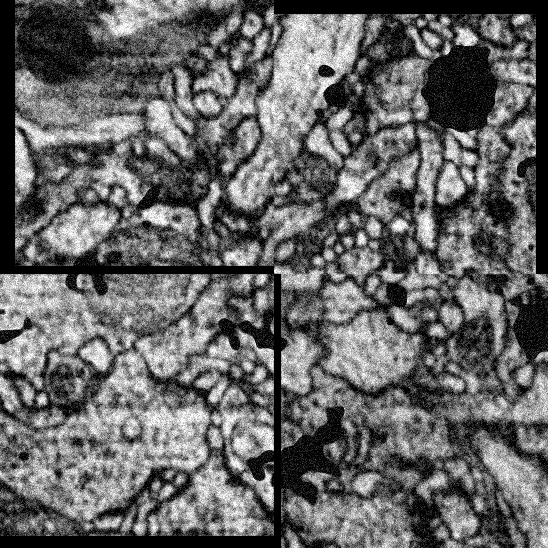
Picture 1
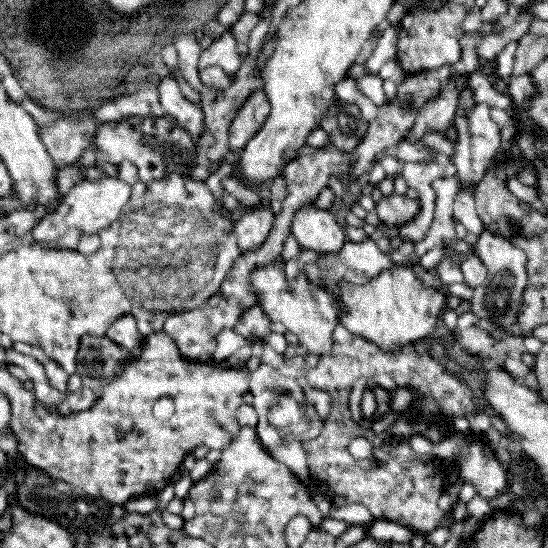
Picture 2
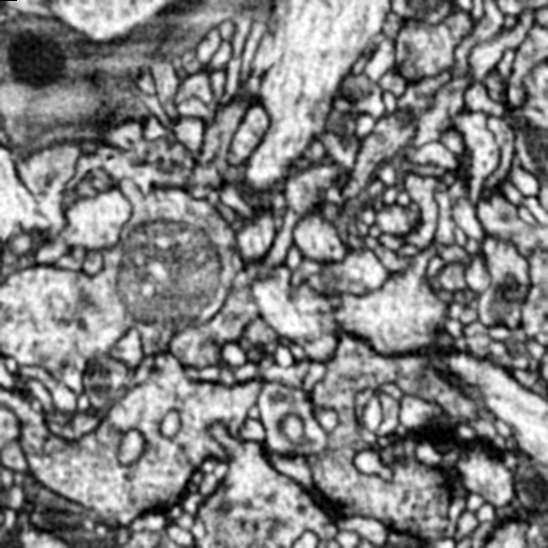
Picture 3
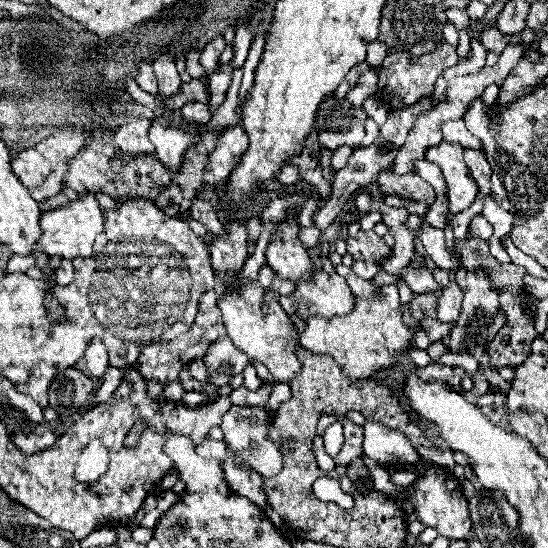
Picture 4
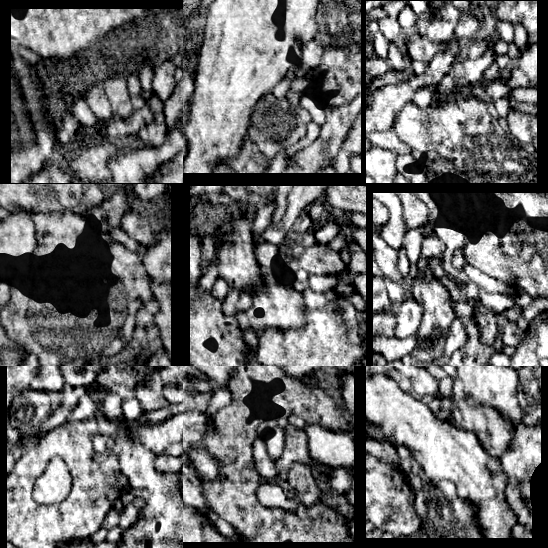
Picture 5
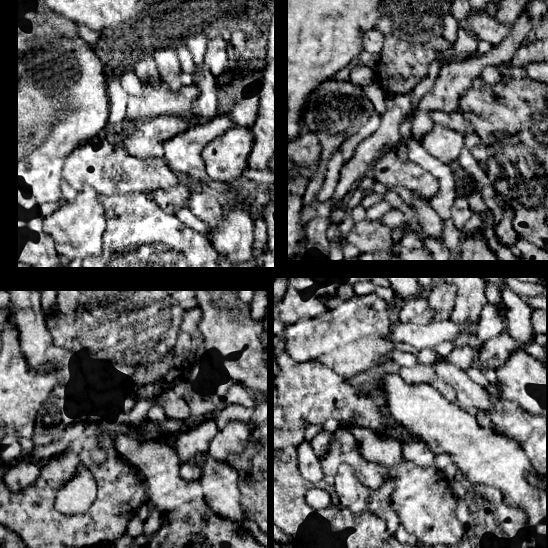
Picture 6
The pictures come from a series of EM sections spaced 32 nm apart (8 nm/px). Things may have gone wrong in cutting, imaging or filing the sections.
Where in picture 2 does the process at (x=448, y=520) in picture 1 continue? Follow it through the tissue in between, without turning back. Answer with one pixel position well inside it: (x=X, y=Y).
(x=478, y=465)

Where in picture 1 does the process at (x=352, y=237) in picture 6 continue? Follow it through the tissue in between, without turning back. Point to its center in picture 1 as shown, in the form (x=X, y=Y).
(x=356, y=264)

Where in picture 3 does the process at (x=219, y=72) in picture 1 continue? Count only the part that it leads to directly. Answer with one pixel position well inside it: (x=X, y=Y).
(x=198, y=86)

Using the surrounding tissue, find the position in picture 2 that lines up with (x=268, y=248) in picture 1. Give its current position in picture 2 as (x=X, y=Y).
(x=280, y=221)

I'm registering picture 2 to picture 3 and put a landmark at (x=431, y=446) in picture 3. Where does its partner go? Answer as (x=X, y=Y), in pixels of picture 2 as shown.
(x=423, y=436)

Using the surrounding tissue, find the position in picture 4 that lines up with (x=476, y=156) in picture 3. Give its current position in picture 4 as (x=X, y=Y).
(x=453, y=189)

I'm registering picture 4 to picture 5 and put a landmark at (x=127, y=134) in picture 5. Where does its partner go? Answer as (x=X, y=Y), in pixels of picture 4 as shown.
(x=174, y=109)

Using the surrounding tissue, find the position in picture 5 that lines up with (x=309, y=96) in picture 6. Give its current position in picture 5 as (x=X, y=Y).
(x=248, y=108)

